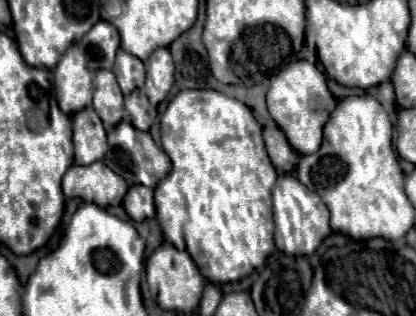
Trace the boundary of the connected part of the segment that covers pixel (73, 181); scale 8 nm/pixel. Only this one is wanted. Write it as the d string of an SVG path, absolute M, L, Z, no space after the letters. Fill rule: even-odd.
M94 162L90 166L70 166L62 178L62 190L66 198L82 198L106 208L122 204L128 184L104 162Z

